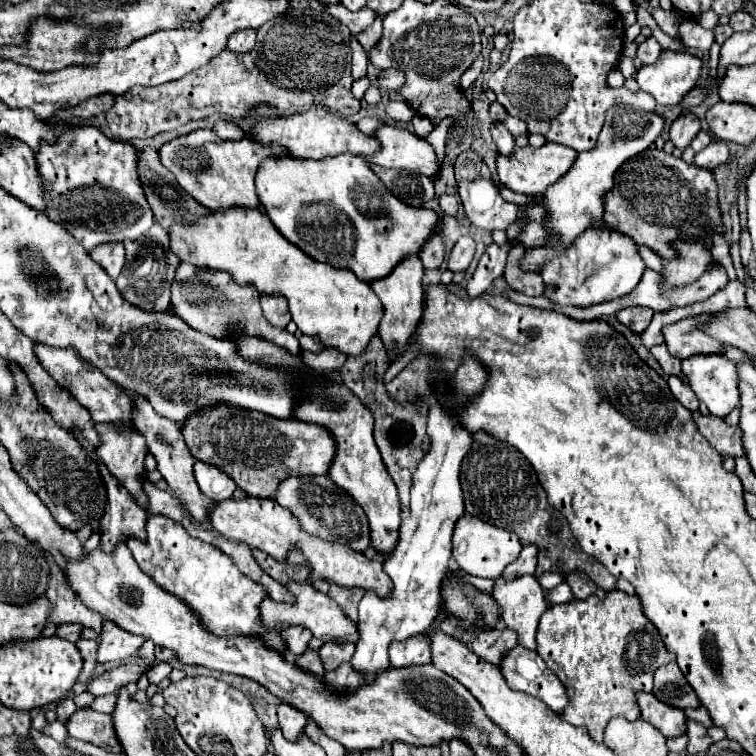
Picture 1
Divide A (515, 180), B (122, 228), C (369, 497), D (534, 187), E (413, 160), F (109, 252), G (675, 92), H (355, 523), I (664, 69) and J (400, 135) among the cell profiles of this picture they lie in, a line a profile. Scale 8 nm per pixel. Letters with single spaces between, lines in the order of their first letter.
A D
B
C
E J
F
G I
H

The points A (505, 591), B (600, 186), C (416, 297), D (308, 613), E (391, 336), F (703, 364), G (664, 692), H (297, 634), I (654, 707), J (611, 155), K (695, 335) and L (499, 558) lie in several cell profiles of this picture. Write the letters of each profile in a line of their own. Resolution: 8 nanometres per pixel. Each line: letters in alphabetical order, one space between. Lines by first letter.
A
B J
C E
D
F
G
H
I
K
L

